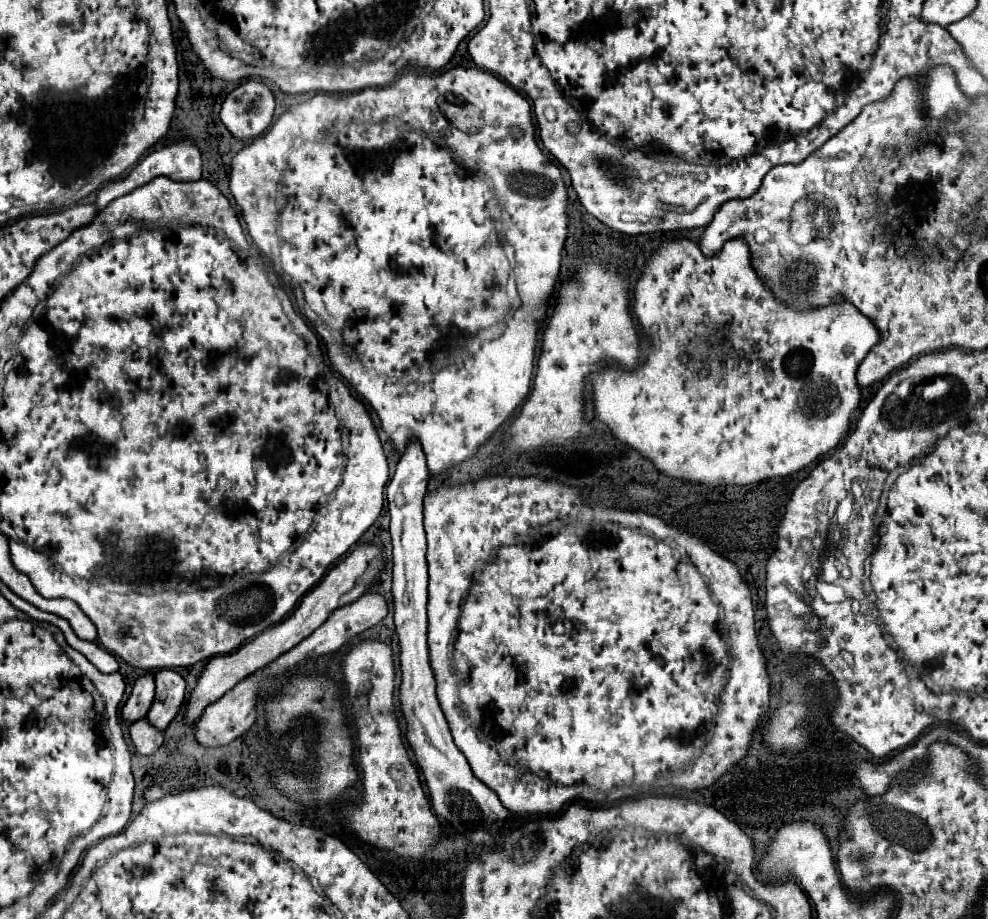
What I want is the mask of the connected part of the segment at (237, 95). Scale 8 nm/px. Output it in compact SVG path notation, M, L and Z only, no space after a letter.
M246 80L228 92L220 110L220 120L238 140L260 136L274 116L274 94L260 80Z

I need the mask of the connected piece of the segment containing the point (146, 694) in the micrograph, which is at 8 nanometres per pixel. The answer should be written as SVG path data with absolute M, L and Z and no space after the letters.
M152 674L140 676L134 684L130 698L122 706L122 722L134 724L136 720L144 718L146 712L150 710L152 700L154 700L154 676Z

